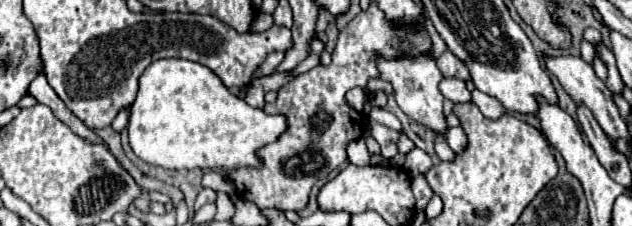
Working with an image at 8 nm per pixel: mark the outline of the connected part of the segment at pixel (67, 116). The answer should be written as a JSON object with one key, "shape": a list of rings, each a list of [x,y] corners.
{"shape":[[[37,72],[37,76],[35,76],[33,82],[29,84],[29,94],[31,94],[39,104],[49,106],[59,120],[67,122],[69,128],[73,128],[73,132],[77,132],[77,134],[83,136],[85,140],[101,142],[101,138],[97,138],[95,132],[89,132],[89,128],[85,128],[85,126],[81,124],[81,120],[77,120],[77,118],[69,112],[69,108],[65,106],[65,102],[63,102],[63,100],[55,94],[55,90],[49,86],[49,82],[47,82],[47,78],[45,78],[43,72]]]}

